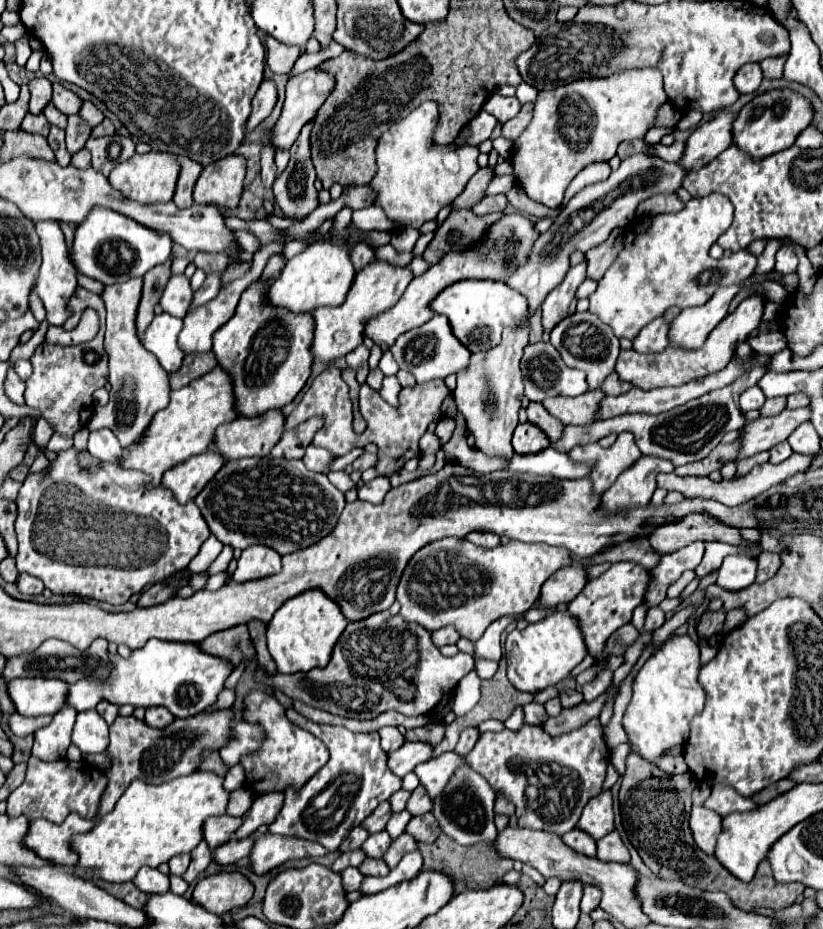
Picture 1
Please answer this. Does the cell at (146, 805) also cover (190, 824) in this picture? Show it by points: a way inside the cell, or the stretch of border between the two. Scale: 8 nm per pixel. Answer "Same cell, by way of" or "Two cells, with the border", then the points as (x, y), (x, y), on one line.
Same cell, by way of (181, 824), (187, 828)

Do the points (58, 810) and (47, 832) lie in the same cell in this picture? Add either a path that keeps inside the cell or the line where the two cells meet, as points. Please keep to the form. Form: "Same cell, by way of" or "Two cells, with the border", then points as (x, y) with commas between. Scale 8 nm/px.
Two cells, with the border (29, 821), (46, 819), (51, 821), (51, 823), (61, 824), (63, 821), (66, 821), (66, 818), (71, 813), (78, 813), (85, 819), (95, 821)

